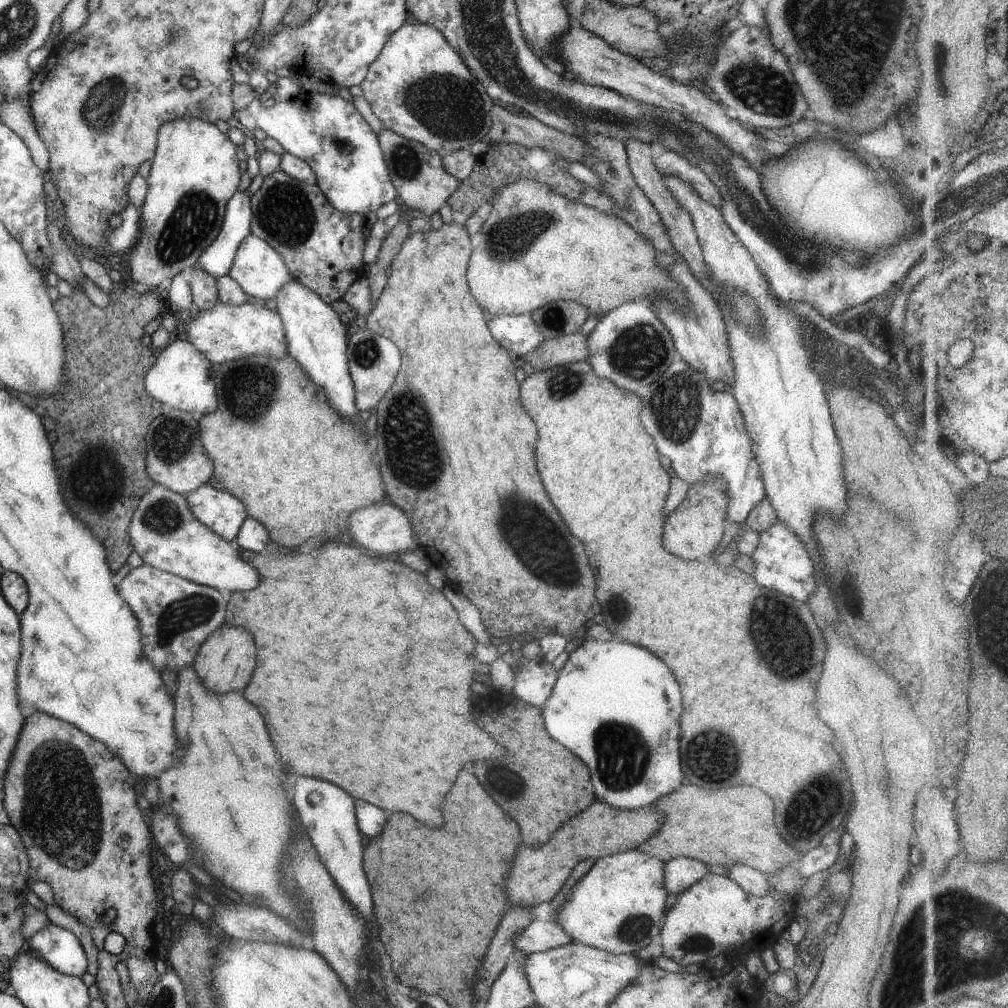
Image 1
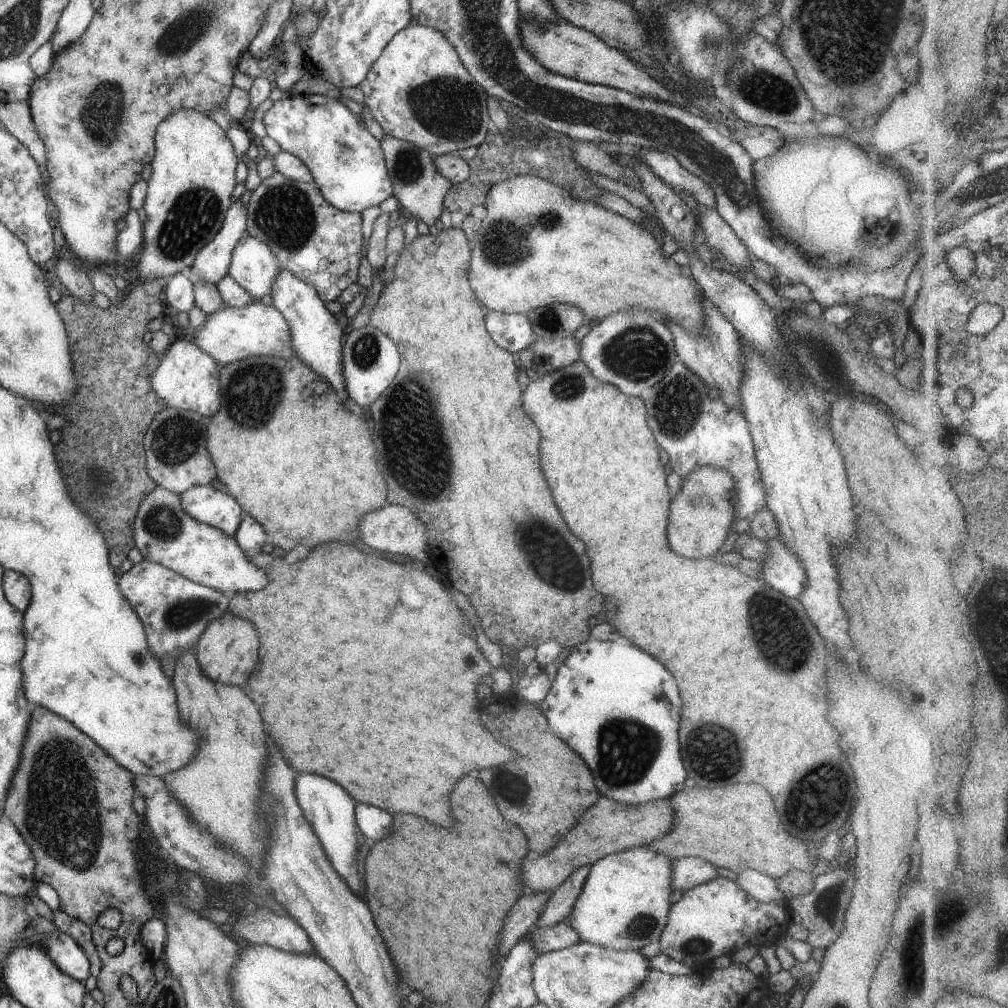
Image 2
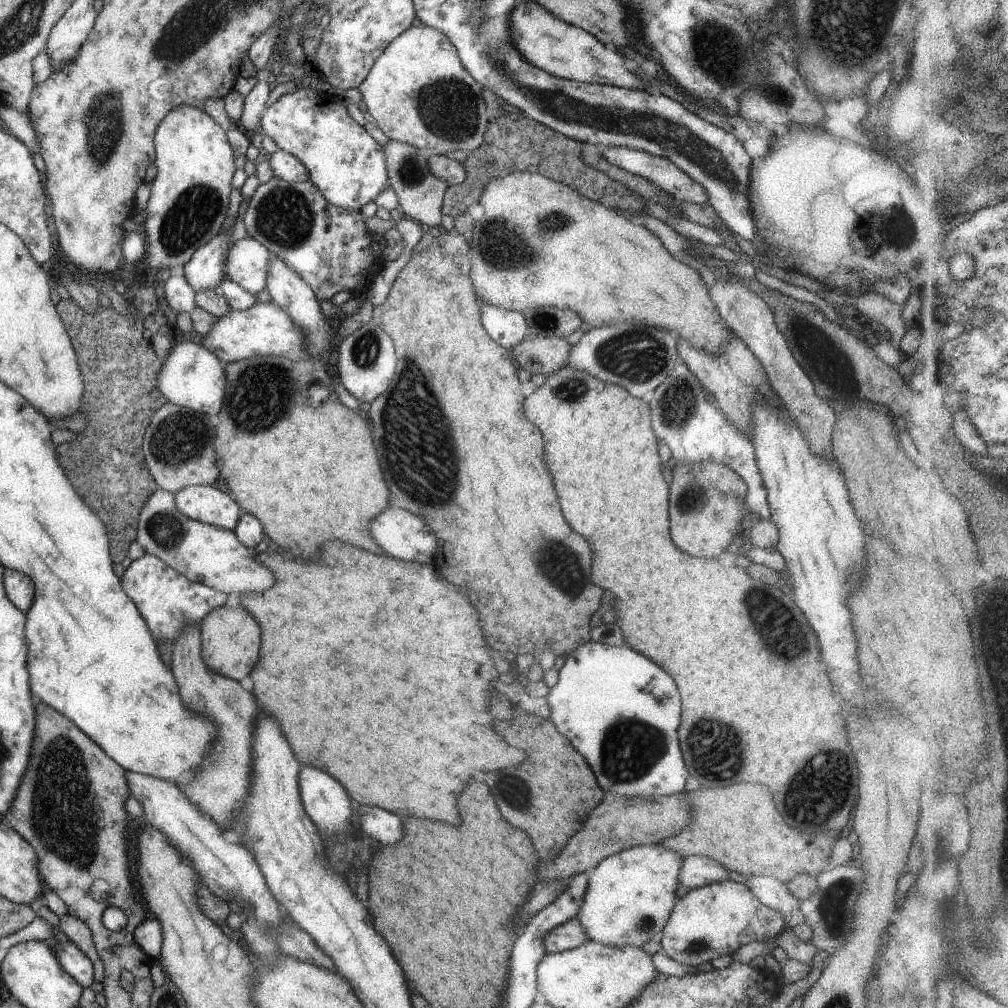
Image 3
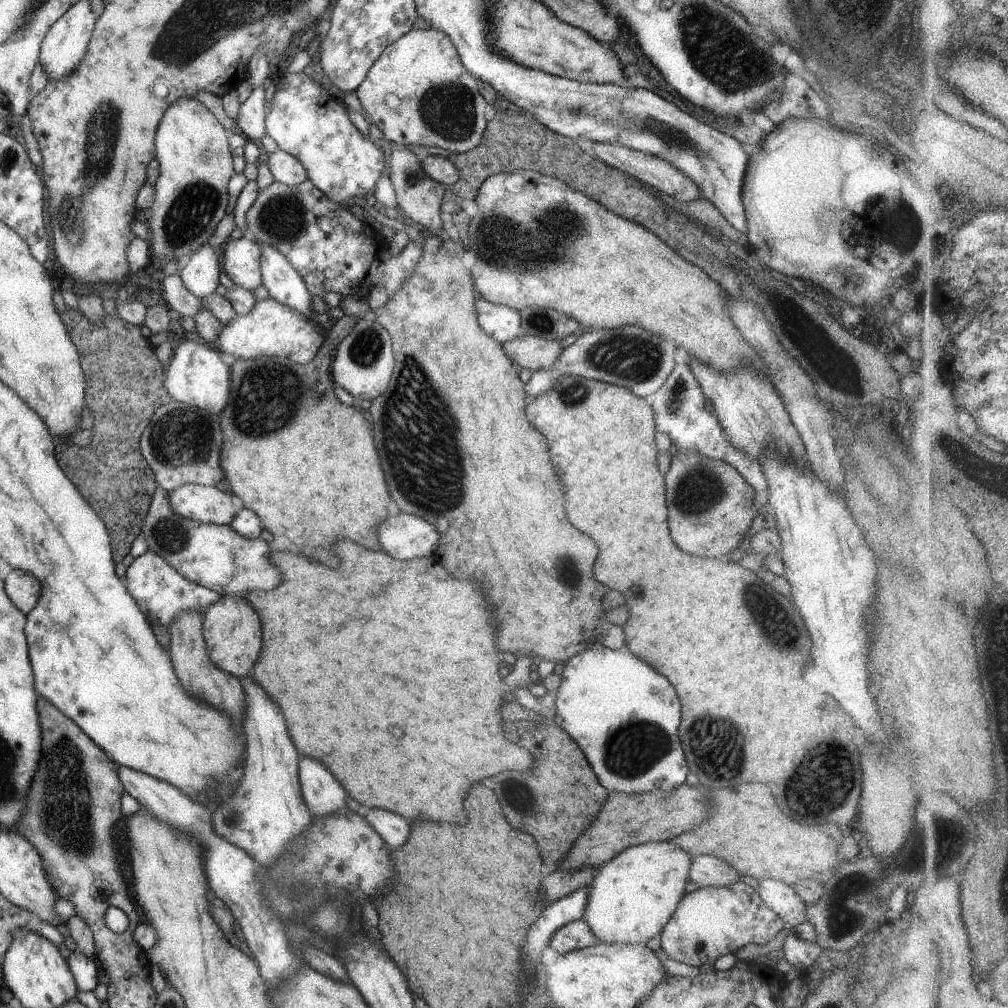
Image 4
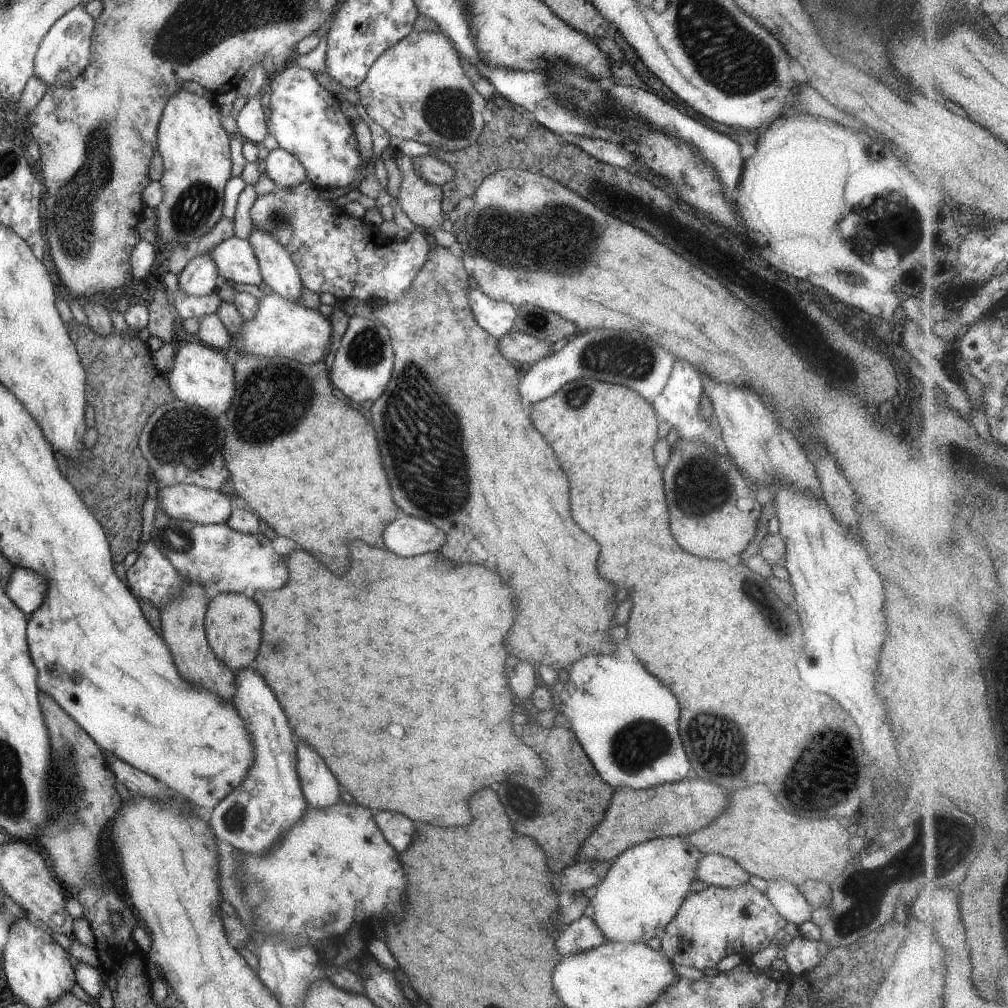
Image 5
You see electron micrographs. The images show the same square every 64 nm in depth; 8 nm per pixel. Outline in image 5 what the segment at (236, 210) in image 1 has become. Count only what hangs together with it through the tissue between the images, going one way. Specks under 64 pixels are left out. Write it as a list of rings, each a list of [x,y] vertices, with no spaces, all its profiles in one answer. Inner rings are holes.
[[[210,252],[191,258],[179,275],[179,288],[189,296],[206,296],[216,292],[221,277]]]

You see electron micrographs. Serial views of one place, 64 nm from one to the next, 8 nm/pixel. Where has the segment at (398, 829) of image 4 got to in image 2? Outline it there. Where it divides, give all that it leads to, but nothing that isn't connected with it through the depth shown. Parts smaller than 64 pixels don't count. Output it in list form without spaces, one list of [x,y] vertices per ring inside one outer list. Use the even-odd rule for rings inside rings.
[[[356,804],[355,817],[362,834],[376,840],[376,842],[384,840],[386,834],[390,832],[392,816],[380,808],[376,808],[376,806]]]

